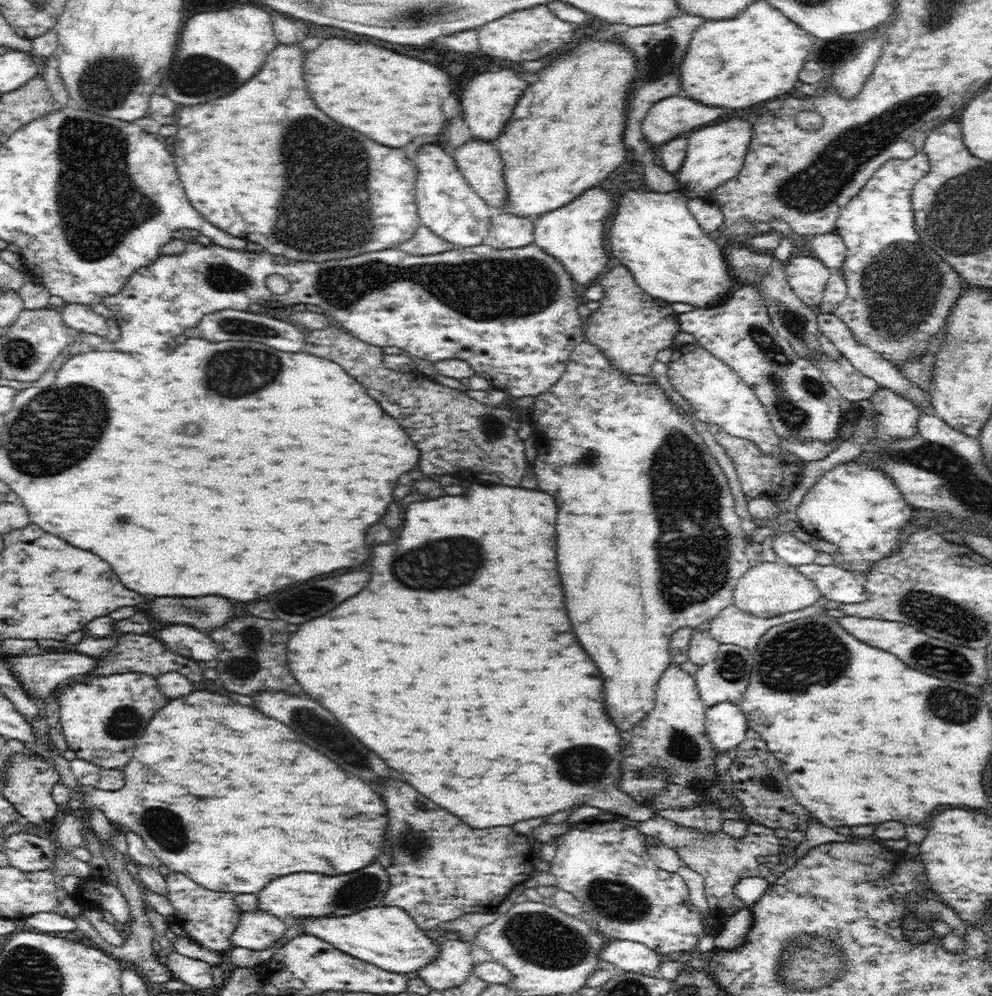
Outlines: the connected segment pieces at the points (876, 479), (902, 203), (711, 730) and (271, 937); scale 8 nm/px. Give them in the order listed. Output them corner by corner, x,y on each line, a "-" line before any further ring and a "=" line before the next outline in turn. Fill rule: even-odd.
854,461
838,464
820,476
795,510
804,531
836,545
835,564
861,579
871,569
870,564
886,558
901,545
900,530
912,516
913,507
888,478
880,470
=
922,150
908,160
887,160
840,211
835,222
837,227
834,232
842,237
847,248
845,259
839,268
845,276
847,295
841,304
834,308
833,313
850,327
858,343
868,345
898,368
908,359
922,358
928,352
930,342
941,332
952,306
964,290
960,284
960,275
936,251
922,252
922,248
928,248
914,228
911,194
913,186
928,170
929,160
=
730,701
715,704
705,712
705,731
716,752
736,748
744,739
748,725
739,705
=
241,912
238,927
234,929
231,942
234,947
262,951
274,947
284,938
289,922
278,919
268,912

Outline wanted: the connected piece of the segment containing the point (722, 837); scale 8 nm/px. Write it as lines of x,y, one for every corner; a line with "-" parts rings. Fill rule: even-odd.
656,813
652,818
639,822
637,829
646,835
660,839
667,847
678,853
684,865
700,873
704,877
706,897
708,900
708,925
703,927
703,934
710,934
731,915
746,908
746,904
734,894
734,885
749,876
759,876
760,860
770,854
782,855
779,838
774,835
774,829
763,824
750,823
745,835
739,839
733,838
722,830
704,832
693,828
678,826

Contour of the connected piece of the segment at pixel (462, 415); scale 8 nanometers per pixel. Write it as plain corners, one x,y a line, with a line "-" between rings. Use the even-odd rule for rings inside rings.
330,324
322,329
306,331
306,352
334,360
340,364
350,376
354,376
362,386
366,386
366,392
380,402
380,406
392,414
402,428
408,432
408,436
414,440
416,448
420,450
420,468
428,474
452,474
460,472
464,478
474,478
474,482
494,482
494,484
506,484
506,486
518,486
522,476
526,474
527,459
524,455
524,441
520,439
516,428
510,426
510,422
516,418
514,409
500,408
477,402
470,397
470,392
446,387
438,383
434,378
416,372
395,371
388,368
383,361
384,351
382,347
370,345
356,338
348,329
338,329

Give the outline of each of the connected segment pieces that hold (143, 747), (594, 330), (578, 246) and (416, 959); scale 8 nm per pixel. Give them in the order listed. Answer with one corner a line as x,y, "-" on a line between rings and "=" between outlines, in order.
196,690
184,698
168,702
162,710
156,712
152,722
148,724
142,740
138,740
132,760
124,766
125,782
118,790
100,790
99,788
84,788
82,792
83,804
86,808
96,807
111,820
112,823
122,824
128,830
140,835
147,847
171,871
184,873
194,883
210,891
230,892
236,894
260,893
268,882
278,876
286,876
292,872
322,872
328,876
348,874
358,868
364,868
376,860
376,852
382,846
384,834
388,826
388,815
384,800
370,790
366,782
358,776
348,776
336,762
330,762
326,756
304,744
288,726
278,720
266,718
260,710
250,706
240,706
234,700
214,694
=
626,268
610,269
599,284
603,286
604,296
599,300
599,308
585,319
586,340
600,349
619,371
650,376
656,354
672,348
674,336
681,332
679,314
670,303
638,288
632,273
=
589,188
576,200
557,208
557,210
546,212
533,220
533,243
556,257
564,269
570,273
570,277
578,284
590,284
596,280
599,274
606,268
606,253
604,251
604,222
610,214
616,211
616,200
602,188
=
396,906
366,908
352,916
336,916
336,918
322,916
322,918
306,918
294,922
304,933
326,940
326,943
330,943
332,947
346,954
352,954
354,958
360,958
364,962
376,964
388,972
407,974
426,967
426,964
438,958
439,944
434,942
434,933
420,930
416,921
406,911

